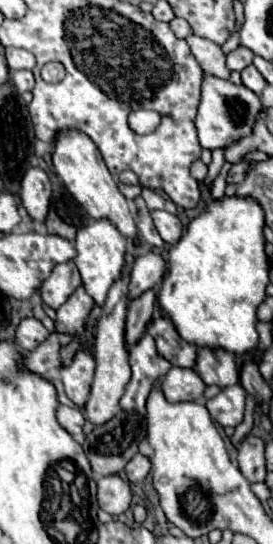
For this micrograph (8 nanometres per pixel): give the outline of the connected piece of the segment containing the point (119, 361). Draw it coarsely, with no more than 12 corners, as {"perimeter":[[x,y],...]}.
{"perimeter":[[130,268],[112,284],[96,324],[96,376],[86,418],[104,424],[120,412],[132,378],[126,342]]}

